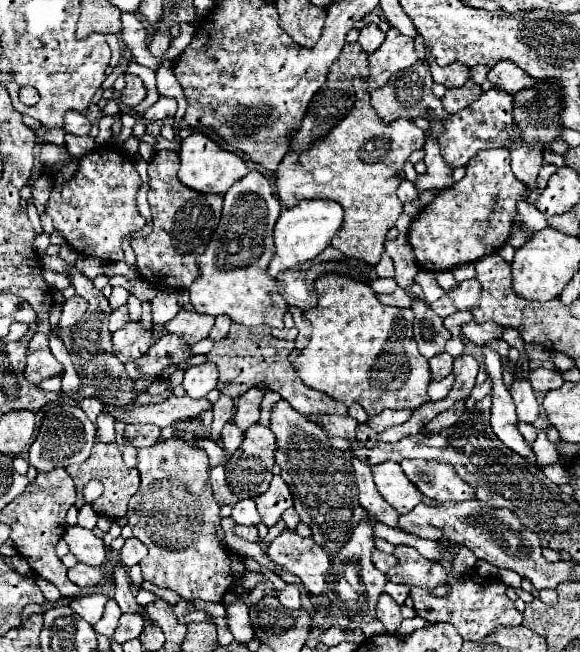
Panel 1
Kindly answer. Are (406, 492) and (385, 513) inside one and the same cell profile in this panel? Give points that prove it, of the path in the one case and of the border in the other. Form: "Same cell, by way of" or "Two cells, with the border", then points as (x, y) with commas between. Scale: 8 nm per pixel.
Two cells, with the border (371, 466), (373, 480), (376, 484), (376, 487), (378, 488), (378, 491), (380, 492), (380, 495), (399, 513), (399, 515)

